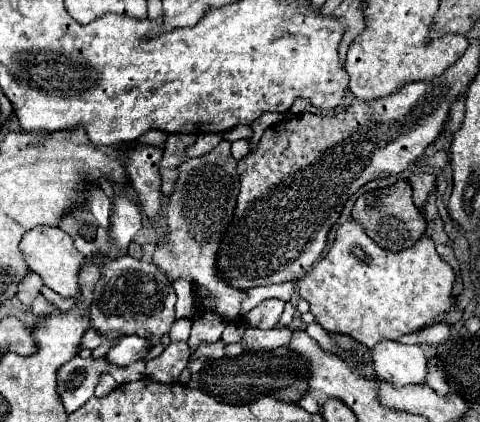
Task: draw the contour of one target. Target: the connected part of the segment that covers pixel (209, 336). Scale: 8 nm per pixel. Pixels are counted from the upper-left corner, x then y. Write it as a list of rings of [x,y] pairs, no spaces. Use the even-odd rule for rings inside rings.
[[[203,312],[203,314],[194,319],[191,329],[188,345],[190,353],[204,341],[207,343],[214,343],[218,341],[223,333],[224,327],[230,320],[226,317],[220,317],[212,312]]]

